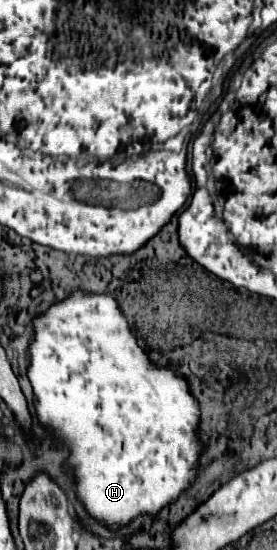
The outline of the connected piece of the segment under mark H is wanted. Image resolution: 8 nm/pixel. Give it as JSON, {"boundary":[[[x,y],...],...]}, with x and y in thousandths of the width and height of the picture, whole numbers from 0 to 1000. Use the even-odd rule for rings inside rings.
{"boundary":[[[260,533],[253,544],[181,558],[152,576],[130,580],[123,587],[130,595],[130,613],[108,627],[108,671],[101,671],[101,689],[116,696],[123,718],[130,718],[130,751],[137,762],[202,780],[202,795],[253,816],[253,835],[245,845],[267,853],[282,882],[282,904],[289,911],[310,918],[310,929],[325,936],[339,936],[347,944],[361,944],[368,951],[383,951],[383,958],[397,958],[404,965],[426,965],[433,958],[455,958],[491,936],[534,933],[534,936],[563,936],[592,918],[621,915],[643,907],[643,900],[686,882],[686,875],[708,864],[708,838],[722,820],[736,816],[729,805],[715,805],[708,798],[708,776],[715,776],[715,736],[700,729],[700,722],[679,711],[679,696],[664,685],[650,685],[643,678],[614,675],[614,671],[570,671],[563,664],[549,664],[527,649],[527,642],[498,631],[491,613],[477,609],[448,573],[433,569],[426,551],[397,540],[397,536],[310,536],[310,533]]]}

